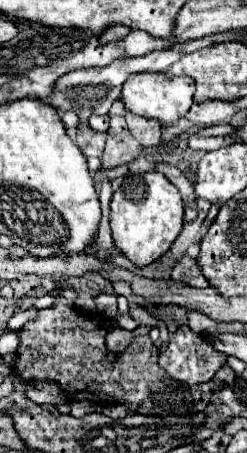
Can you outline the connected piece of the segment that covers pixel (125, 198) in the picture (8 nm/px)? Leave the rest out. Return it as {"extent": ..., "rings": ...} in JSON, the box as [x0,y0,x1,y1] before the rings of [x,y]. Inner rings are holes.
{"extent":[111,172,183,266],"rings":[[[159,172],[127,174],[111,198],[111,232],[115,246],[137,266],[147,266],[167,252],[183,228],[183,202],[179,190]]]}

